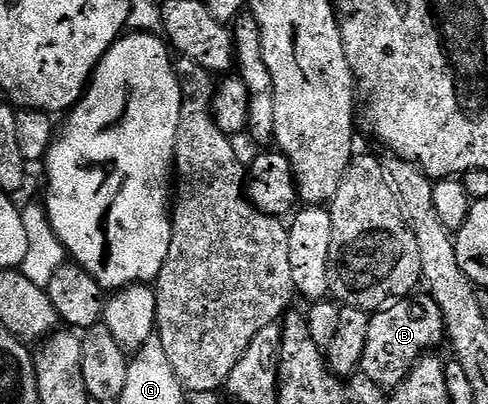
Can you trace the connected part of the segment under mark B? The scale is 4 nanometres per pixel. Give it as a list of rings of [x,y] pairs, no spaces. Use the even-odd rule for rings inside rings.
[[[399,299],[370,316],[360,372],[378,388],[397,388],[423,356],[434,350],[438,343],[443,343],[446,327],[434,300],[414,299]]]

